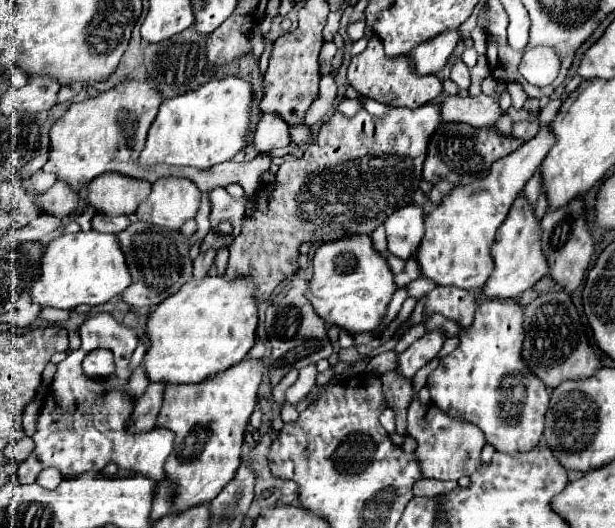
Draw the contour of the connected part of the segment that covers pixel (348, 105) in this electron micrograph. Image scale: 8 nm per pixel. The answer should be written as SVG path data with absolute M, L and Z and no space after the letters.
M341 99L337 105L337 111L345 117L353 117L361 109L361 103L357 99Z

